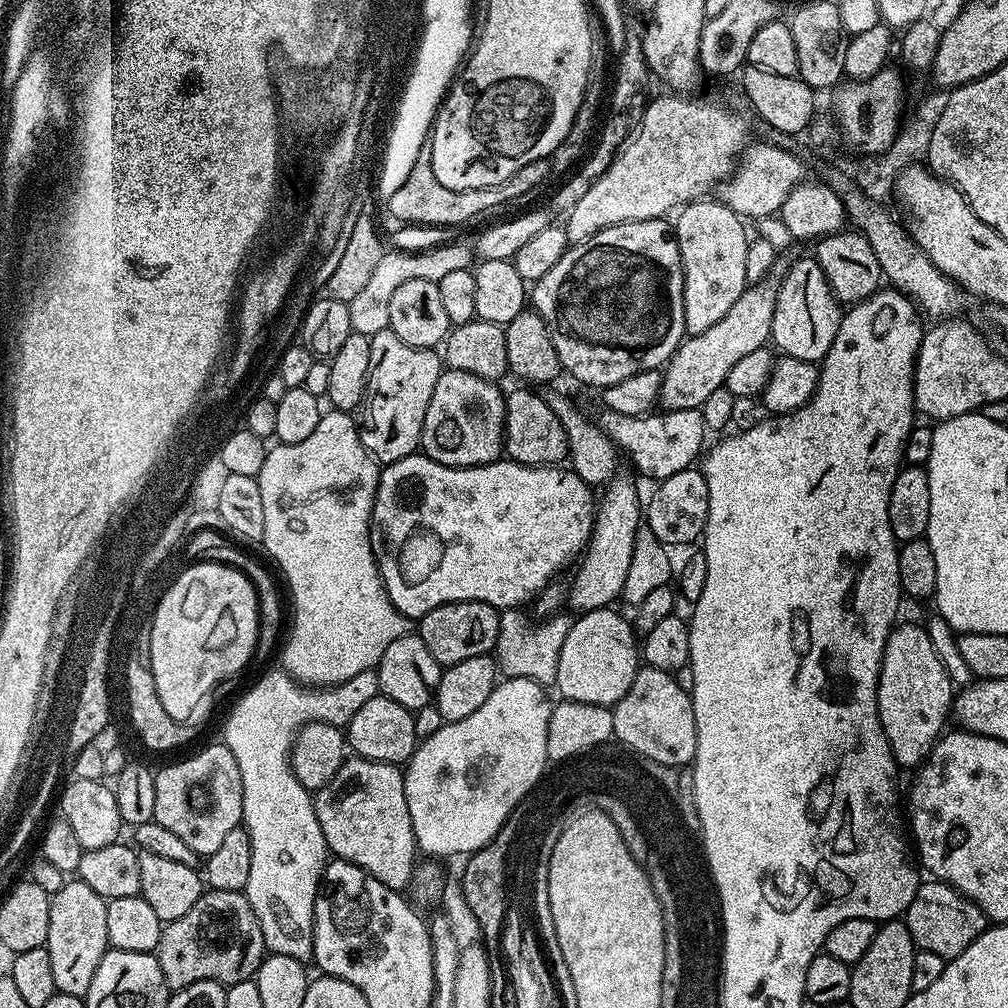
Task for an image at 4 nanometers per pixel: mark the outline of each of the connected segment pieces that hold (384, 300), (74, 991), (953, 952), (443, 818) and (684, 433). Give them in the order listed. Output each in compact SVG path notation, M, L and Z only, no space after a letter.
M440 244L437 248L428 248L425 252L392 252L385 251L382 258L378 258L378 266L374 266L374 274L366 281L366 286L354 294L354 298L347 301L350 310L350 326L352 331L371 338L374 334L388 328L388 307L390 297L398 286L403 286L411 280L440 280L450 270L466 270L474 264L474 252L464 244Z
M69 879L50 896L50 930L46 945L50 954L50 966L54 966L54 986L57 992L83 998L94 982L94 970L102 962L110 945L106 934L106 906L104 900L86 882Z
M935 878L921 883L920 889L914 894L914 902L910 902L902 919L910 930L912 942L917 949L930 950L930 954L938 954L945 962L962 954L966 946L981 936L990 924L988 917L974 901Z
M510 677L504 678L497 683L496 689L490 694L490 698L486 698L486 702L482 702L482 706L478 706L478 710L474 710L474 714L470 714L470 718L462 718L458 722L444 722L436 732L421 739L416 745L415 752L406 762L403 769L404 789L406 790L406 810L410 810L410 826L414 826L414 838L416 839L416 847L421 853L424 852L428 858L447 858L452 855L469 855L486 847L498 834L498 830L513 815L512 811L520 808L520 800L523 799L528 792L533 791L543 774L544 768L549 763L548 747L546 746L546 738L548 737L548 727L550 726L550 714L552 713L553 701L548 701L545 685L532 681L531 678Z
M687 408L673 412L656 410L651 414L621 416L616 422L615 443L623 451L624 448L628 451L633 466L642 475L649 476L652 482L665 480L670 478L670 474L678 474L678 470L693 467L701 459L706 448L706 443L704 444L706 425L700 408Z

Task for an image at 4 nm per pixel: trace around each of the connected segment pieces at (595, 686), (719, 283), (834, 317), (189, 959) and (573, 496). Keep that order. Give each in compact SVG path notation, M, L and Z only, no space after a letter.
M611 607L599 608L575 617L558 657L558 672L554 688L555 691L561 692L559 695L563 699L612 708L626 694L626 690L630 690L630 682L634 682L637 672L642 667L642 648L633 625L629 621L627 624L618 613L612 611L616 610Z
M701 198L685 204L679 209L680 217L674 220L674 235L678 242L678 250L682 256L682 274L684 275L684 330L688 336L702 334L702 330L710 330L718 318L738 302L744 289L749 287L746 278L746 250L750 233L744 229L745 217L740 216L730 206L726 206L718 198Z
M815 258L796 260L792 269L780 280L772 319L771 343L776 343L785 356L823 361L838 334L841 315L842 305L830 290L826 274L822 274L822 266L818 266Z
M208 890L198 898L198 902L194 902L194 906L190 906L190 910L186 910L186 914L182 914L182 918L167 921L161 927L160 941L154 954L158 958L158 966L162 966L162 978L166 978L169 989L175 990L203 980L217 980L219 984L227 986L253 979L264 961L266 949L258 918L250 906L248 897L243 892Z
M413 454L393 464L385 464L380 468L380 481L376 487L376 497L372 507L372 524L368 528L368 537L372 543L372 552L378 558L380 577L384 583L386 594L390 594L390 602L403 616L419 618L430 614L443 604L477 600L494 606L497 610L517 608L524 603L532 602L541 591L557 579L559 572L568 563L575 561L587 549L592 538L594 523L593 489L578 474L564 466L533 466L515 464L513 460L501 458L493 464L481 464L479 468L451 468L445 464L434 462L423 454Z

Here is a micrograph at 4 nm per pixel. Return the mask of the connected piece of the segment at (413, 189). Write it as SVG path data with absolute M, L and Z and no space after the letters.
M421 150L414 162L414 167L406 177L406 182L394 190L394 194L386 203L386 209L396 220L404 224L437 224L440 228L452 228L455 224L464 224L507 200L516 200L527 192L532 192L550 173L550 164L547 159L535 160L526 166L522 166L510 178L498 182L494 186L482 186L481 188L467 188L466 190L450 190L438 182L434 175L432 165L432 153L428 150Z

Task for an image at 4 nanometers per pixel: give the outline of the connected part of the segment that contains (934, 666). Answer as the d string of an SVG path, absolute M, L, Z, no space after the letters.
M902 624L893 627L886 642L878 682L878 714L897 765L901 769L916 770L932 753L932 747L945 731L944 723L950 720L954 703L954 685L946 674L946 666L942 666L942 658L938 658L938 650L934 650L934 642L930 642L927 627L920 625L919 628L916 624Z

